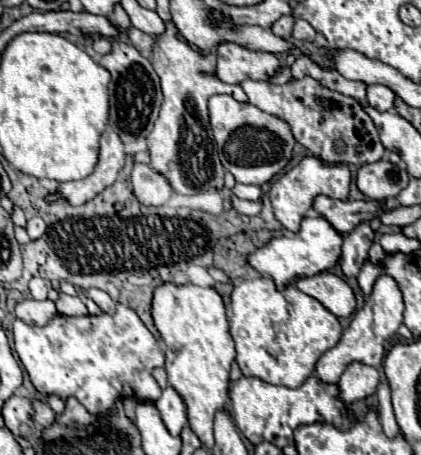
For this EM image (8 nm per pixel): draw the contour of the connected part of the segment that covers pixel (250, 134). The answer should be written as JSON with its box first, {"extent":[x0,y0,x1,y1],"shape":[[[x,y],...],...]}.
{"extent":[208,94,294,184],"shape":[[[216,94],[208,100],[210,110],[210,124],[214,130],[214,138],[220,152],[220,162],[228,172],[234,174],[236,182],[242,184],[264,184],[272,180],[286,164],[292,160],[294,154],[294,136],[286,122],[274,118],[272,114],[262,112],[254,104],[236,102],[232,96]]]}

